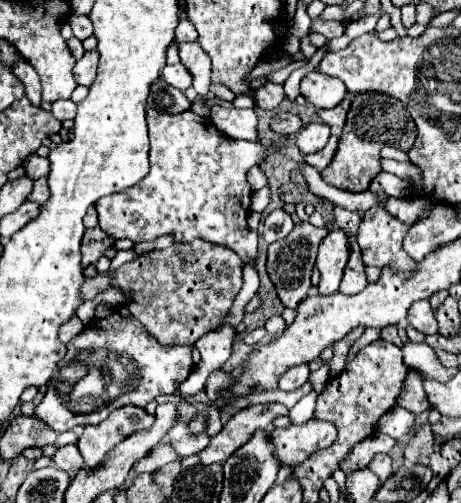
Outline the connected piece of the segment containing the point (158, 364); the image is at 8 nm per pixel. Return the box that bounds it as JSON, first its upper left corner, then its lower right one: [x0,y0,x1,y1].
[66,307,192,407]

